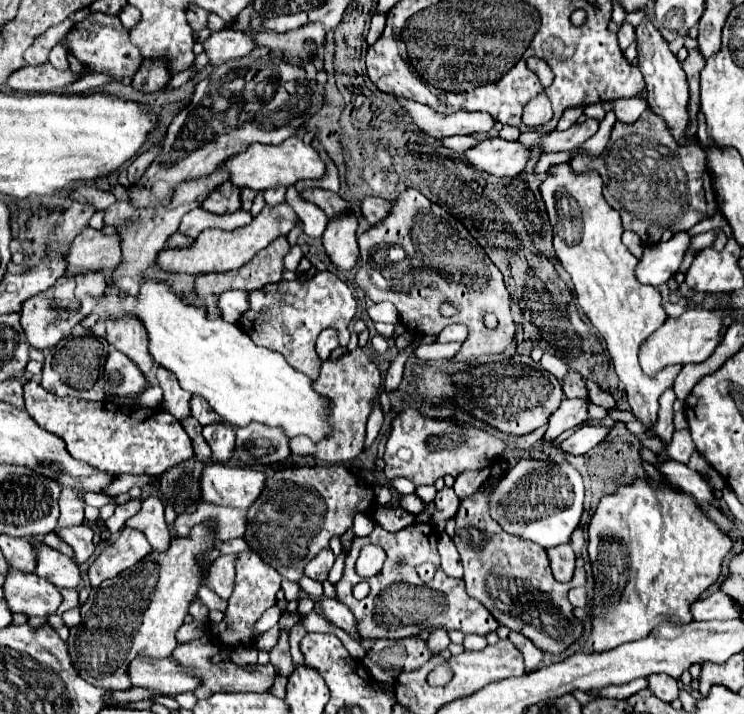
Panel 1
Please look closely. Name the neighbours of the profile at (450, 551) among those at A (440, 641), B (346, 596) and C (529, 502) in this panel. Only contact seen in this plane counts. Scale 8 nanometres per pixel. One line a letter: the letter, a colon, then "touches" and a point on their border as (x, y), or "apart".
A: apart
B: touches (439, 562)
C: apart

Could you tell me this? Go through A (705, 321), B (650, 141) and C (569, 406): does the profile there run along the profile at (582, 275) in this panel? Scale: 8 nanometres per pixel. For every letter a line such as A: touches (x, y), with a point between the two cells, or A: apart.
A: touches (638, 351)
B: touches (601, 190)
C: apart

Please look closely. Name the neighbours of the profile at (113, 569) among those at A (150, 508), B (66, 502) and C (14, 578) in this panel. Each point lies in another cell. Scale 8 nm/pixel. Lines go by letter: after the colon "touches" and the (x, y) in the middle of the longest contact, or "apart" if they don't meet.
A: touches (142, 532)
B: apart
C: apart

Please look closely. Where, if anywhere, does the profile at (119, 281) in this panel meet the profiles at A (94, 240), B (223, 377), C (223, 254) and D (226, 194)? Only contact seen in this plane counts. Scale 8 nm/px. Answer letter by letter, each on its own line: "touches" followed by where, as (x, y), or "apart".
A: touches (121, 252)
B: touches (126, 295)
C: touches (157, 254)
D: touches (212, 190)

